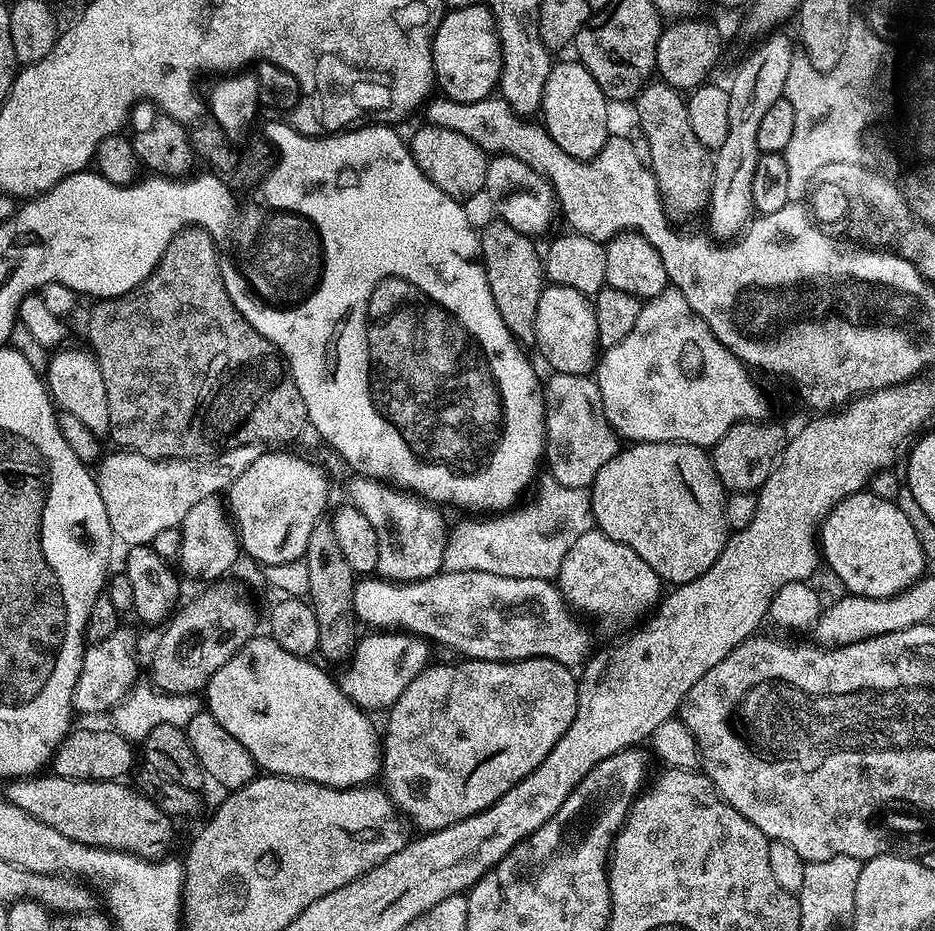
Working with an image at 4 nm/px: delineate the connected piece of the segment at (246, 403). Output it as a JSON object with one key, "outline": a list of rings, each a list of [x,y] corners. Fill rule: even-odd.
{"outline":[[[186,226],[180,232],[177,232],[175,238],[170,242],[170,246],[166,246],[166,250],[162,254],[162,258],[158,262],[158,266],[153,270],[147,278],[142,281],[134,290],[130,290],[126,294],[121,296],[110,296],[101,299],[92,308],[92,313],[88,316],[88,340],[90,345],[90,351],[95,356],[98,362],[98,370],[102,370],[102,382],[106,382],[106,406],[110,406],[110,426],[108,427],[108,436],[110,440],[113,440],[117,449],[125,452],[137,452],[142,454],[146,458],[151,460],[206,460],[214,456],[220,455],[221,452],[230,450],[234,446],[246,446],[247,444],[262,444],[265,446],[284,446],[287,440],[296,440],[303,434],[304,428],[309,427],[308,423],[308,411],[306,410],[306,402],[302,402],[302,394],[298,394],[298,386],[294,382],[291,372],[288,371],[287,363],[283,356],[281,356],[279,350],[273,346],[271,339],[266,335],[263,336],[263,331],[260,328],[250,326],[250,322],[246,317],[240,313],[238,306],[234,306],[234,302],[230,298],[230,294],[226,294],[226,288],[228,285],[224,281],[224,275],[220,269],[220,253],[216,250],[217,241],[212,238],[208,230],[205,230],[200,226]]]}

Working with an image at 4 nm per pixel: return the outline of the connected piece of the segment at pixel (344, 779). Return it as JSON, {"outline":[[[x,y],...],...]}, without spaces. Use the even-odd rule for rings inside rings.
{"outline":[[[253,638],[248,641],[247,645],[240,650],[240,655],[230,658],[221,669],[210,678],[206,695],[208,694],[208,704],[206,700],[207,711],[222,726],[222,730],[227,730],[229,734],[234,734],[234,738],[238,738],[238,742],[242,742],[242,746],[246,746],[246,750],[250,750],[250,754],[255,758],[257,765],[265,773],[274,776],[286,776],[298,780],[308,780],[311,784],[326,784],[329,788],[351,788],[353,786],[364,786],[369,782],[375,781],[378,776],[378,732],[372,728],[368,728],[369,713],[359,709],[355,704],[350,702],[350,698],[346,698],[342,694],[335,679],[328,680],[328,676],[324,672],[320,672],[320,668],[316,664],[308,664],[303,656],[289,656],[286,650],[282,650],[278,646],[278,642],[274,642],[271,638]]]}

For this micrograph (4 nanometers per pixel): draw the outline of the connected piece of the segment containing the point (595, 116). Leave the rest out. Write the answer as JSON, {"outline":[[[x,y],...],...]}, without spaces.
{"outline":[[[575,58],[553,63],[550,74],[546,78],[546,86],[542,94],[540,112],[543,127],[548,129],[550,138],[558,142],[566,154],[575,160],[593,160],[608,141],[606,130],[606,106],[608,97],[602,94],[602,86],[594,82],[594,74],[586,70],[586,66]]]}

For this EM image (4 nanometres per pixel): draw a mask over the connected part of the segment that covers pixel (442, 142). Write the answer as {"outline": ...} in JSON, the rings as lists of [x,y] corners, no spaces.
{"outline":[[[425,123],[423,127],[413,134],[412,140],[410,136],[412,157],[414,162],[418,162],[418,170],[422,170],[422,174],[426,174],[426,178],[430,178],[430,182],[434,182],[434,186],[438,186],[438,190],[442,190],[448,196],[453,196],[455,200],[468,202],[471,196],[481,195],[486,182],[489,153],[483,152],[474,142],[470,142],[470,138],[458,134],[458,130],[446,130],[442,126],[434,126],[430,123]]]}

